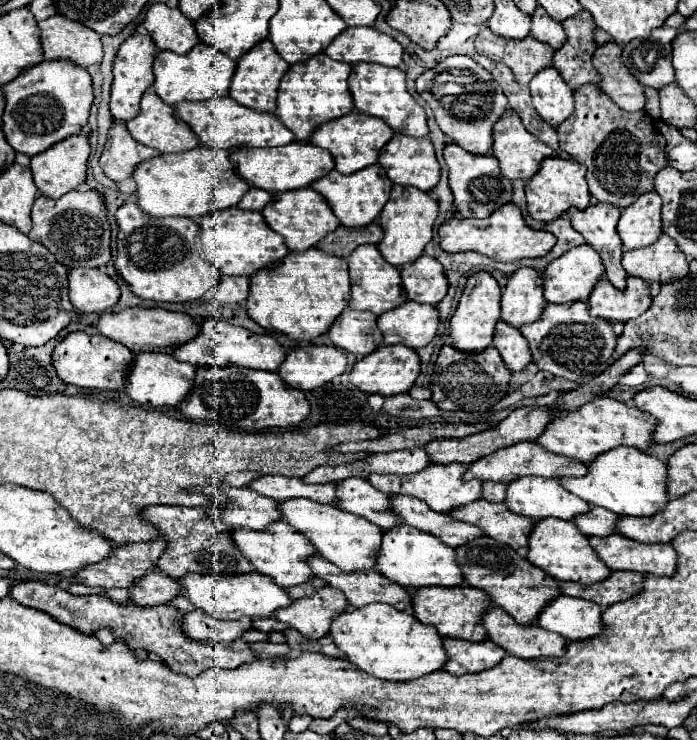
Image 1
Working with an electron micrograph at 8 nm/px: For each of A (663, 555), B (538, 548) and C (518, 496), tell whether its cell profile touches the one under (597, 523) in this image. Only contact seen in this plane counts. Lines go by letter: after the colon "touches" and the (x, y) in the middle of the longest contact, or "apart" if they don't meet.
A: touches (602, 536)
B: touches (579, 529)
C: touches (582, 513)

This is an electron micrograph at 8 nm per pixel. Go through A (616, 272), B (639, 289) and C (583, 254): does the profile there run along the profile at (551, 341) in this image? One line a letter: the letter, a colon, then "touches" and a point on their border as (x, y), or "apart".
A: apart
B: touches (595, 316)
C: touches (567, 301)

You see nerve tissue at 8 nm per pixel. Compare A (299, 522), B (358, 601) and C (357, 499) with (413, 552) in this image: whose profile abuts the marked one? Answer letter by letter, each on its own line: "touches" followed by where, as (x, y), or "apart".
A: touches (378, 551)
B: touches (391, 579)
C: touches (394, 527)

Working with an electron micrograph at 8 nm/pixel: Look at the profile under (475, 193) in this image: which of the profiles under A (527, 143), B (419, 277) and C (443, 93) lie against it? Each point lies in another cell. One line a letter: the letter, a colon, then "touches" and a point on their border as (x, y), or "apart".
A: touches (500, 169)
B: apart
C: touches (466, 149)

